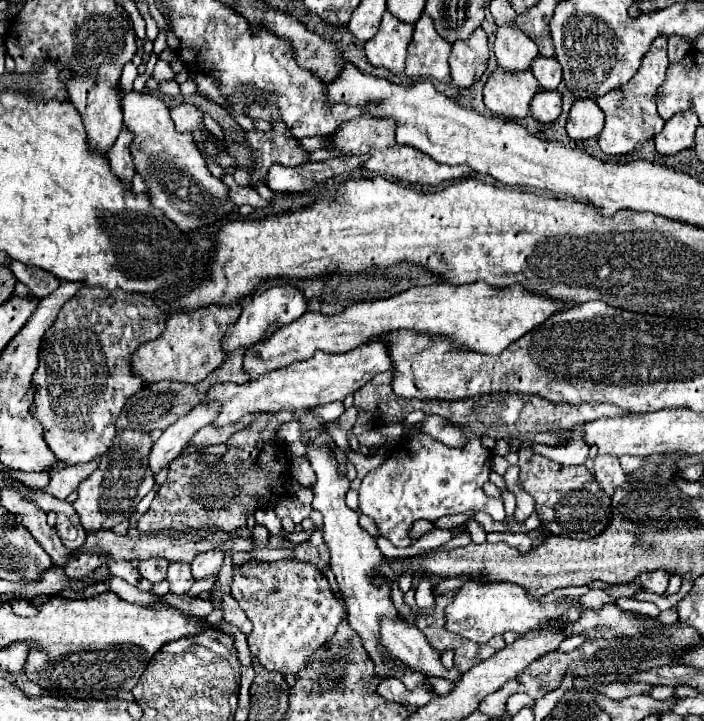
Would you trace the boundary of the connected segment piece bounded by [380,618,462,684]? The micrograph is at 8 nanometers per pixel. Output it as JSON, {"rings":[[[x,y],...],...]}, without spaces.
{"rings":[[[384,618],[380,622],[380,638],[390,654],[402,660],[412,670],[450,680],[452,684],[458,684],[458,680],[462,678],[462,672],[458,668],[444,668],[438,650],[424,638],[424,634],[416,626],[408,626],[402,618]]]}

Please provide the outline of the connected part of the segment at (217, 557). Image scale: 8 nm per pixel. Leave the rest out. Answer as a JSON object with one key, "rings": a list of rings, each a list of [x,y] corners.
{"rings":[[[220,548],[198,554],[192,560],[192,576],[194,576],[194,580],[218,574],[220,568],[222,568],[222,560],[224,560],[224,554],[220,552]]]}

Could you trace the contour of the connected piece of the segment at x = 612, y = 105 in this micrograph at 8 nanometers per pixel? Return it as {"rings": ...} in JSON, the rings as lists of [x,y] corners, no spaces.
{"rings":[[[658,36],[652,42],[648,54],[642,58],[642,66],[636,72],[636,76],[628,84],[624,84],[624,88],[616,88],[600,96],[600,100],[596,100],[602,112],[606,114],[606,126],[598,136],[598,144],[604,154],[610,154],[610,156],[628,154],[638,144],[654,138],[664,128],[664,120],[656,112],[656,96],[658,96],[658,88],[664,84],[666,70],[668,70],[666,38]]]}

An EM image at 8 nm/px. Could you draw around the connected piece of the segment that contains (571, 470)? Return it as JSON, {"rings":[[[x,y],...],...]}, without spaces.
{"rings":[[[520,448],[520,478],[524,490],[536,500],[538,516],[542,528],[554,532],[556,536],[572,536],[572,538],[592,538],[596,532],[604,530],[610,516],[610,498],[600,490],[594,476],[586,470],[586,466],[562,466],[552,462],[530,448]]]}

